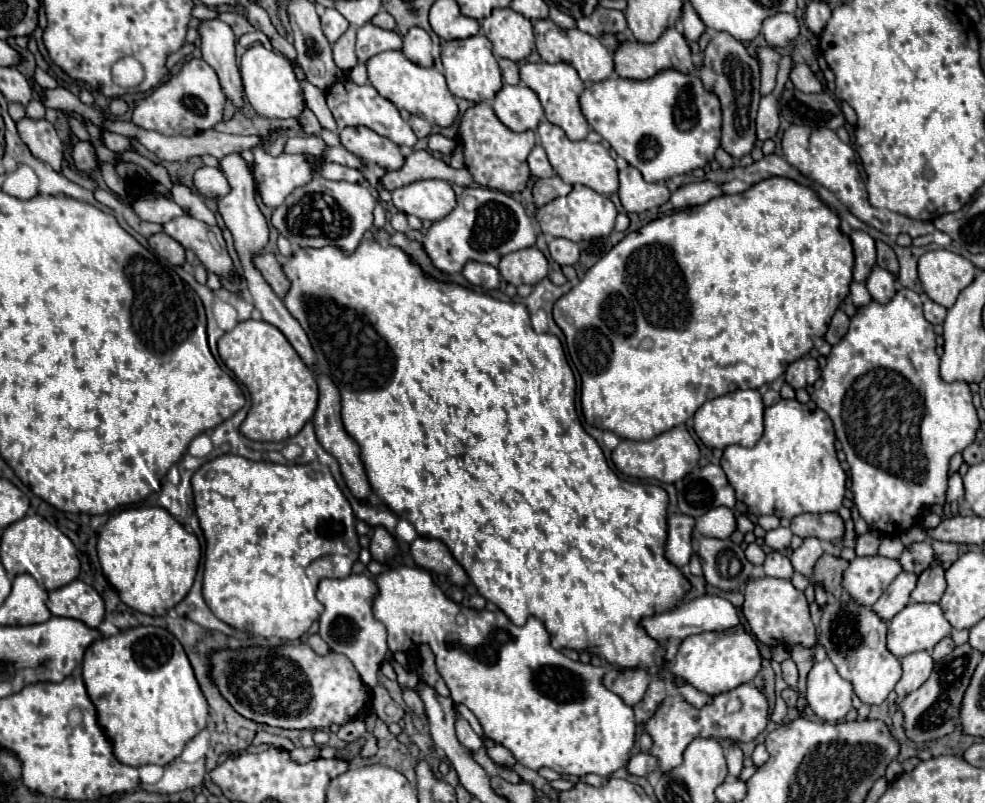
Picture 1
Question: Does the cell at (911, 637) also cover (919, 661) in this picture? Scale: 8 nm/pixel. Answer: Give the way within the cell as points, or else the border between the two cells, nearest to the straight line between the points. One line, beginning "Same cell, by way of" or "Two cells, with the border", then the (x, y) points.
Two cells, with the border (901, 659), (904, 656), (907, 656), (908, 654), (913, 654), (914, 652), (919, 652), (922, 650), (927, 650), (928, 652), (931, 652)

